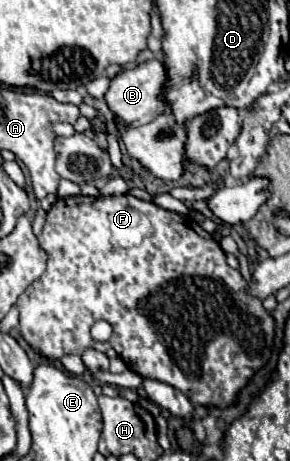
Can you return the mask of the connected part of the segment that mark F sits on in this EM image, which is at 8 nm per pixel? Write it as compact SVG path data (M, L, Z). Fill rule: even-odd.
M80 194L80 196L70 196L70 198L58 198L52 204L52 208L48 210L48 216L46 216L44 230L38 236L38 242L40 242L40 248L48 254L46 272L38 280L34 280L34 284L30 284L30 288L26 288L26 292L18 298L16 306L20 310L20 332L22 332L22 336L40 354L44 354L48 358L62 358L64 354L82 354L86 348L94 348L101 352L114 348L118 352L118 356L134 372L142 374L144 378L154 378L154 380L160 380L160 382L166 382L166 384L178 388L182 394L186 394L192 400L192 404L220 406L220 408L232 404L238 390L242 386L246 386L248 378L268 362L270 346L272 346L272 338L274 338L274 320L272 320L272 316L262 308L262 302L258 298L248 296L246 280L240 276L238 270L234 270L226 264L226 256L224 256L224 250L220 248L220 244L208 232L204 232L194 218L162 210L160 206L156 206L152 202L138 200L130 194L124 194L124 196L96 196L96 198ZM98 320L106 320L114 328L112 338L106 343L96 342L90 336L90 328Z

